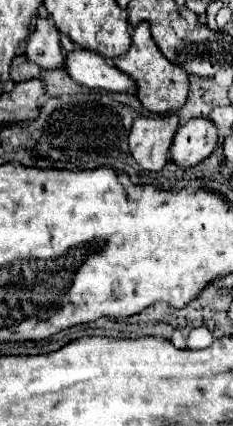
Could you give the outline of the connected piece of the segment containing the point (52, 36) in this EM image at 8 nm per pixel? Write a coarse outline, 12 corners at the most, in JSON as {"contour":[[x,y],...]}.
{"contour":[[37,17],[25,55],[43,69],[61,69],[65,55],[51,19]]}

